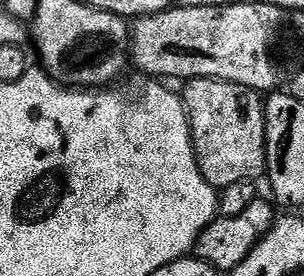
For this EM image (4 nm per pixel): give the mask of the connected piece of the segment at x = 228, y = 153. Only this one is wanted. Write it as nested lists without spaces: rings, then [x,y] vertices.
[[[191,78],[184,83],[183,101],[189,113],[193,151],[203,176],[215,188],[253,182],[265,174],[265,104],[258,91],[214,78]]]

